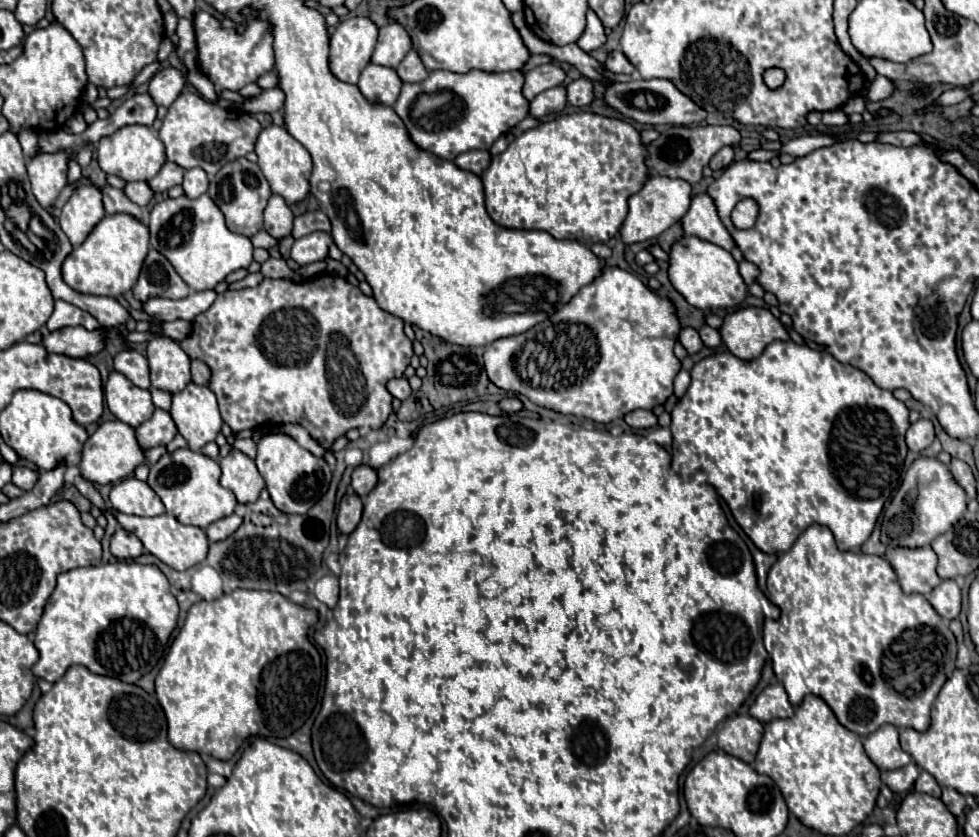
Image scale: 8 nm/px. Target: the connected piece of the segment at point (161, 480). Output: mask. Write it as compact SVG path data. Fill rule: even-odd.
M189 448L175 450L173 454L163 454L157 464L151 464L147 484L157 492L167 508L167 514L175 516L181 524L191 524L197 528L207 528L215 520L231 516L237 500L233 492L219 484L221 468L219 462Z

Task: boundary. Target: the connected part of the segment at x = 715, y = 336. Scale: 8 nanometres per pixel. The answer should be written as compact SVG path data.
M703 326L701 330L699 330L699 336L701 336L701 340L705 342L705 346L709 346L709 348L717 348L717 346L721 346L721 334L719 334L719 330L715 330L715 328L711 328L711 326Z

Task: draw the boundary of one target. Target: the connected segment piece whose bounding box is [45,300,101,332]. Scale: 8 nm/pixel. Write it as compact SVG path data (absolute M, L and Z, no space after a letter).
M55 300L55 312L51 314L51 318L47 320L47 330L55 332L61 330L63 326L83 326L87 330L95 330L101 328L97 324L97 320L93 320L93 316L89 316L89 312L65 302L65 300Z

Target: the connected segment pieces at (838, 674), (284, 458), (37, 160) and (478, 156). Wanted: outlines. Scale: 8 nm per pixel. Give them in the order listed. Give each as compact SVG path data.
M811 524L793 544L793 548L789 552L785 552L783 556L779 556L779 560L771 566L769 576L767 576L767 592L769 592L769 600L781 608L781 616L777 622L773 622L767 632L765 632L765 648L771 656L771 664L775 670L777 680L785 686L787 694L789 694L789 702L793 706L799 706L805 694L815 694L819 698L823 698L829 708L835 712L837 720L851 732L855 734L873 734L879 726L883 724L893 724L897 728L901 726L909 726L915 728L917 732L925 732L931 724L929 712L931 712L931 704L935 700L935 696L939 694L941 686L945 684L945 680L953 674L955 670L955 660L953 654L957 658L957 642L953 632L949 630L949 622L941 620L941 616L937 616L937 612L933 612L933 606L927 602L925 596L921 594L913 594L913 596L905 596L901 592L901 586L897 584L897 576L891 568L891 564L881 558L881 556L869 556L863 552L841 552L833 540L833 534L829 528L819 526L819 524Z
M267 434L257 444L255 464L267 484L273 504L285 514L307 514L327 492L331 482L331 470L323 458L313 456L301 448L293 438L285 434Z
M69 152L39 154L27 162L33 194L43 208L51 208L59 192L67 186L67 160L73 158Z
M473 150L473 152L465 152L465 154L457 156L455 164L461 170L467 170L467 172L481 176L485 172L485 168L489 166L489 160L491 160L491 154L487 150Z

